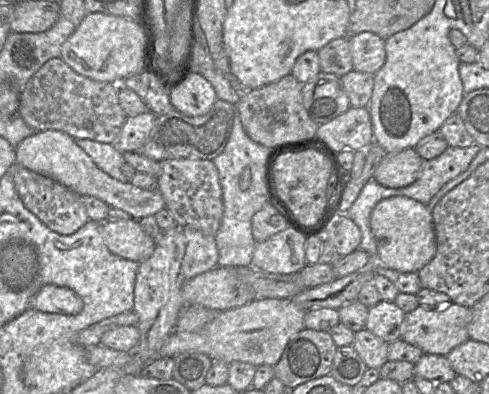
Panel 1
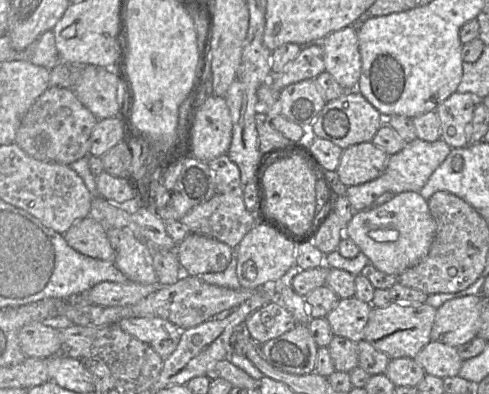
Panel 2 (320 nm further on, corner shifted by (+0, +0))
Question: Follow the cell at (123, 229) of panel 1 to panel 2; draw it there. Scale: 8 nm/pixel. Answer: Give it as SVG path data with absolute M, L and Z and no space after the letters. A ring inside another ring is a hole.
M87 216L75 222L64 233L64 238L81 254L114 262L116 254L109 242L107 229L92 217Z

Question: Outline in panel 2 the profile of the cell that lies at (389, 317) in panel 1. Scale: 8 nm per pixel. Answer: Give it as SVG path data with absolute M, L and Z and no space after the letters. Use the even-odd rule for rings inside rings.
M357 297L340 299L325 317L334 336L347 338L355 343L364 339L364 329L373 306Z

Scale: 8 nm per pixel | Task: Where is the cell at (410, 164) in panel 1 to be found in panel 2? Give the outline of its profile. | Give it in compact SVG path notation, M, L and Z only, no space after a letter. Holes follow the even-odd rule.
M362 142L344 149L336 170L346 186L356 186L374 180L383 174L389 155L372 142Z

